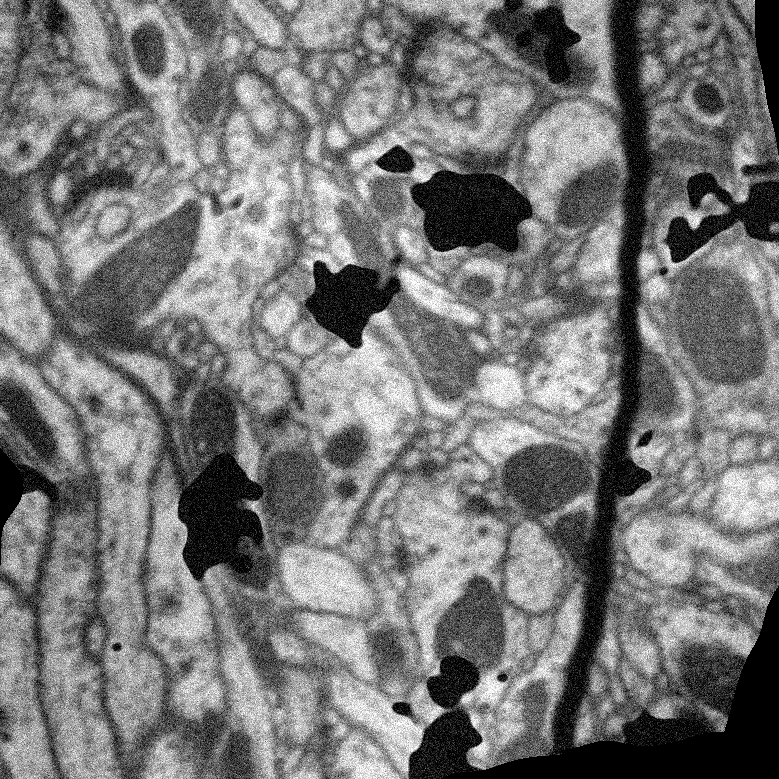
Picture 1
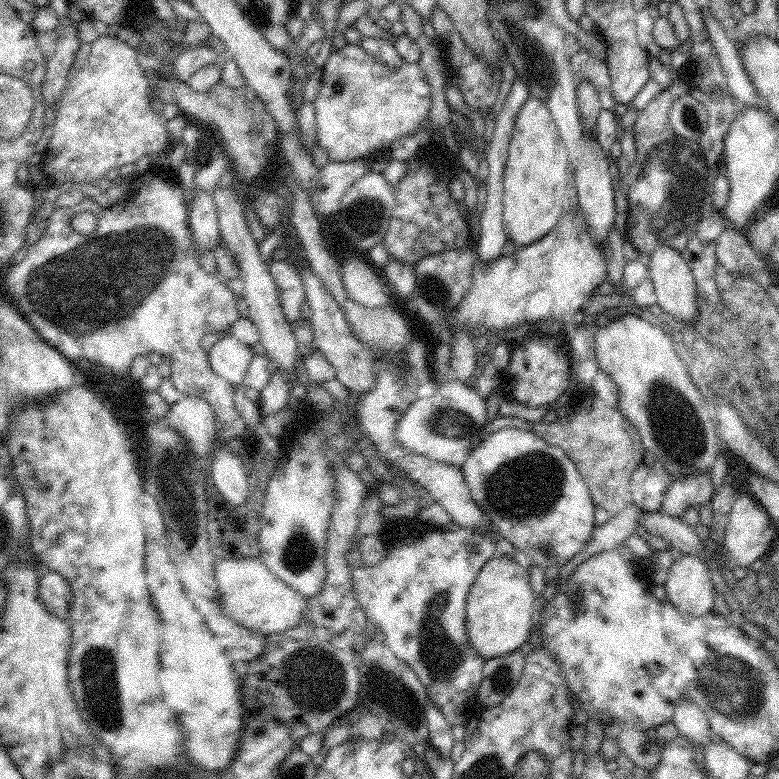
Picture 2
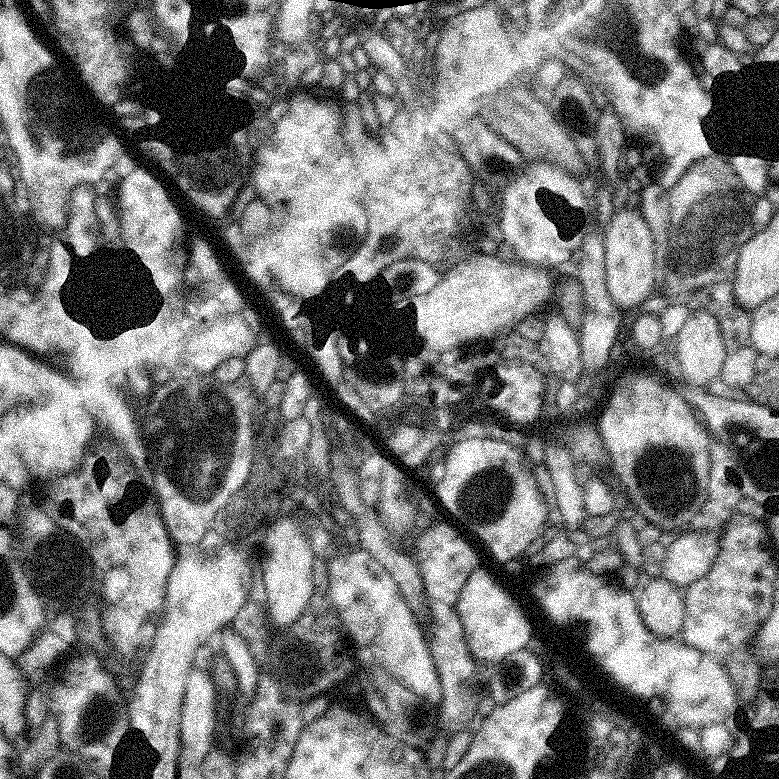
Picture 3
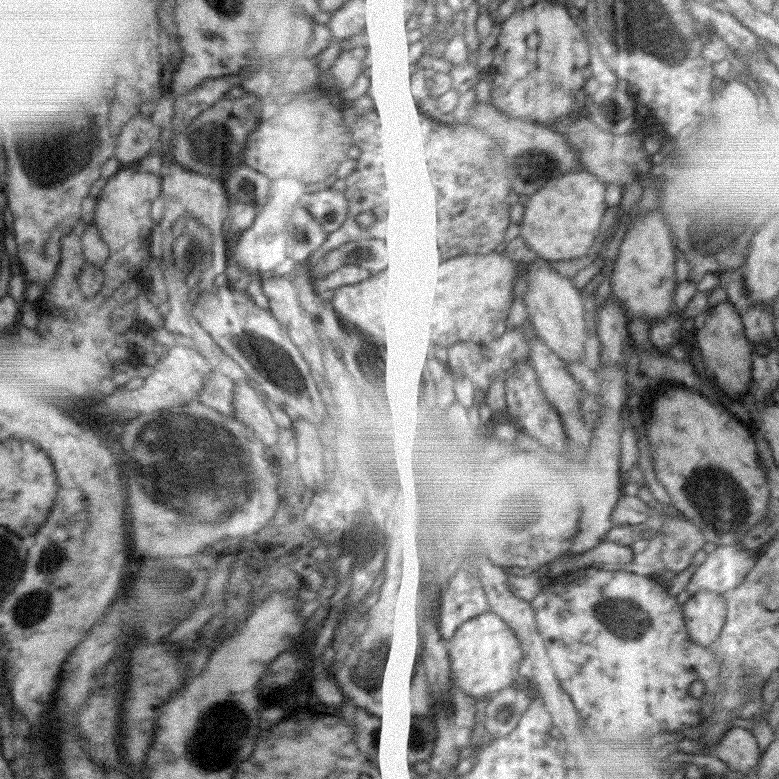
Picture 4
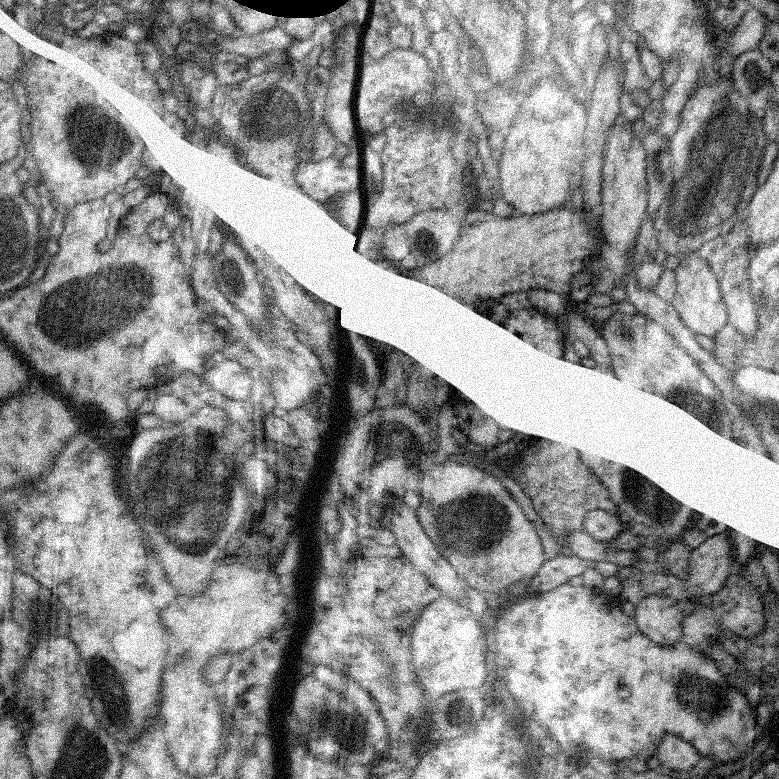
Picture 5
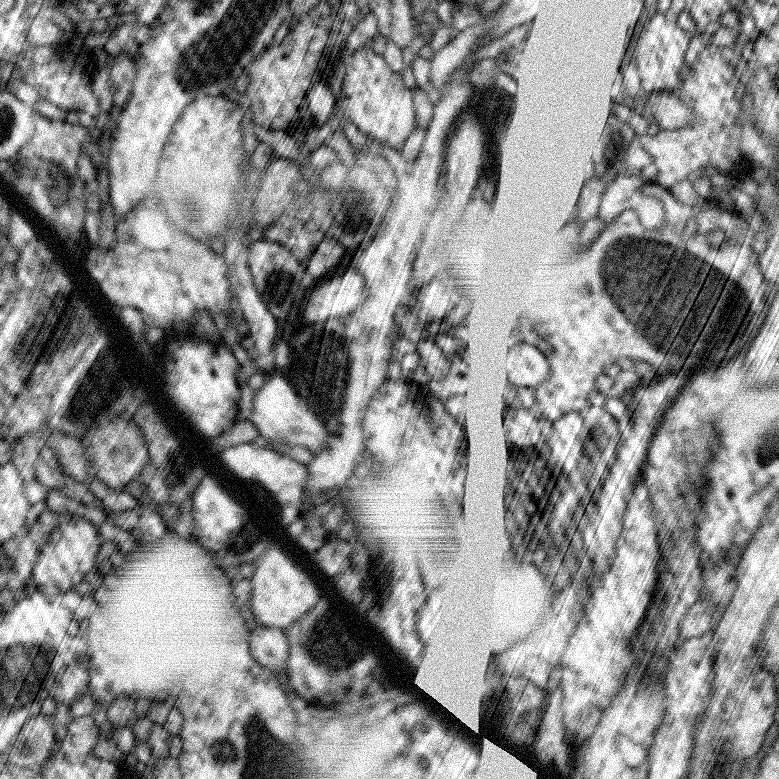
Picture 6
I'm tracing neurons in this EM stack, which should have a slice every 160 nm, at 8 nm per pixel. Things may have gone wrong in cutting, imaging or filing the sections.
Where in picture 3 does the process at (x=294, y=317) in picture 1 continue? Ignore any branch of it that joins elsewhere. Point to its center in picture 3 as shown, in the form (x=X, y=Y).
(x=226, y=338)

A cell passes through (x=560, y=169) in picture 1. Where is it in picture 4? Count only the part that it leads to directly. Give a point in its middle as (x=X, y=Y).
(x=563, y=212)

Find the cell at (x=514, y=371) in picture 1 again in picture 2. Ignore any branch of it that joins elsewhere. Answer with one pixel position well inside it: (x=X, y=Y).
(x=446, y=426)

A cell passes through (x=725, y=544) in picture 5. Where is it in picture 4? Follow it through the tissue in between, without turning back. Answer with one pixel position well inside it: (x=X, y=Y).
(x=723, y=571)

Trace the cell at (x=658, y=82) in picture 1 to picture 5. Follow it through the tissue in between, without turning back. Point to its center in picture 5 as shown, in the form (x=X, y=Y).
(x=666, y=4)

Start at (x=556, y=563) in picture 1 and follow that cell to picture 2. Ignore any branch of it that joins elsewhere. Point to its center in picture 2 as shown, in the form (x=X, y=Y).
(x=500, y=613)

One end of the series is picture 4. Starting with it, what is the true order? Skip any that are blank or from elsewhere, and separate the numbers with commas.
4, 3, 5, 2, 6, 1

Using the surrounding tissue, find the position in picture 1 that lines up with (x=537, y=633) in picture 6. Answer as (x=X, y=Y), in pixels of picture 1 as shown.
(x=259, y=606)

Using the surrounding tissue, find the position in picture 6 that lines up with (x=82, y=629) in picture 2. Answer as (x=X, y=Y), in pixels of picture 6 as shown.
(x=685, y=640)

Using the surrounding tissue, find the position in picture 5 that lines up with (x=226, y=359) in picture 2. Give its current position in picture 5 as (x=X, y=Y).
(x=244, y=379)

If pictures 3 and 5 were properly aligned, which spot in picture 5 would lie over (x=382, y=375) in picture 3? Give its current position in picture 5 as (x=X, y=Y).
(x=357, y=387)

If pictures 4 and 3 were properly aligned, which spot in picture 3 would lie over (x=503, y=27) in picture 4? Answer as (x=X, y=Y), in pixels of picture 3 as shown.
(x=434, y=37)

